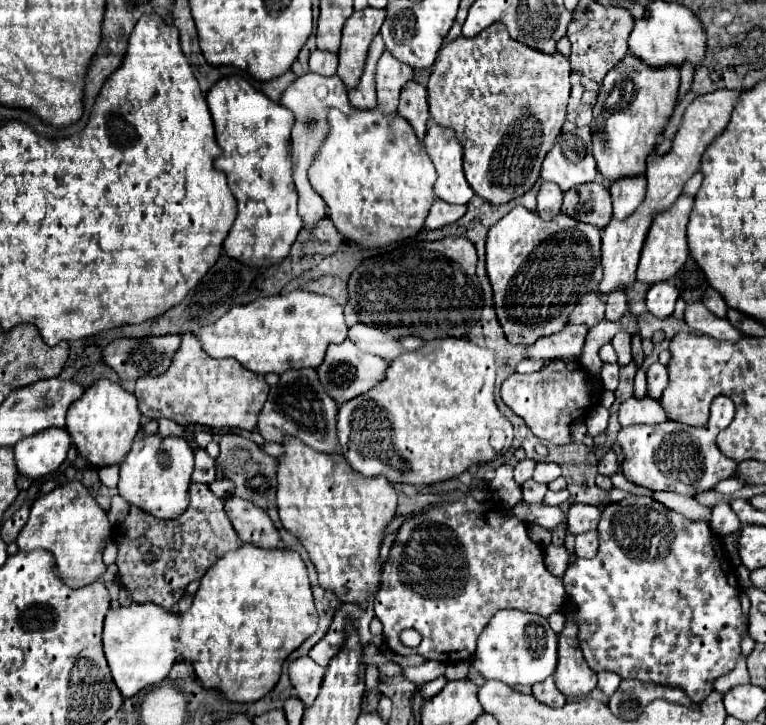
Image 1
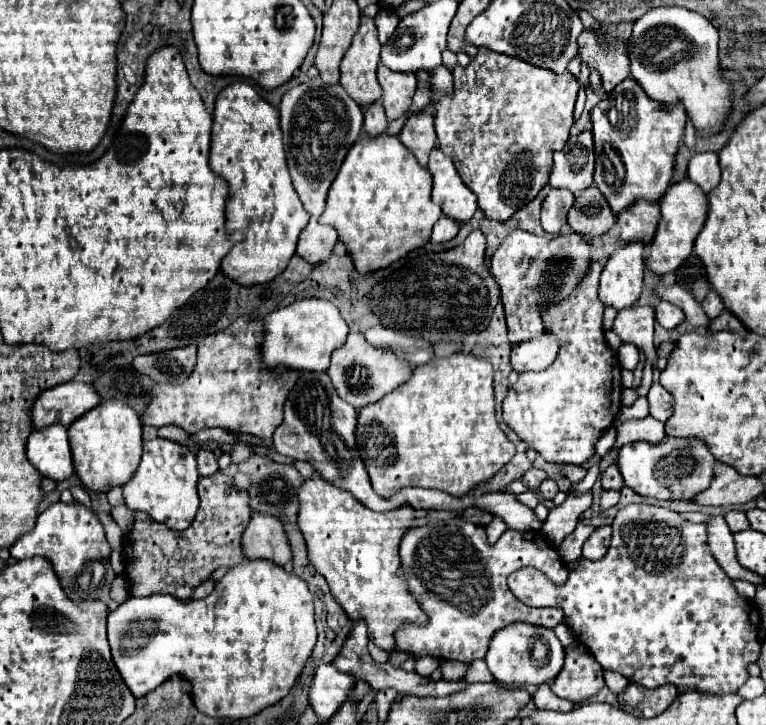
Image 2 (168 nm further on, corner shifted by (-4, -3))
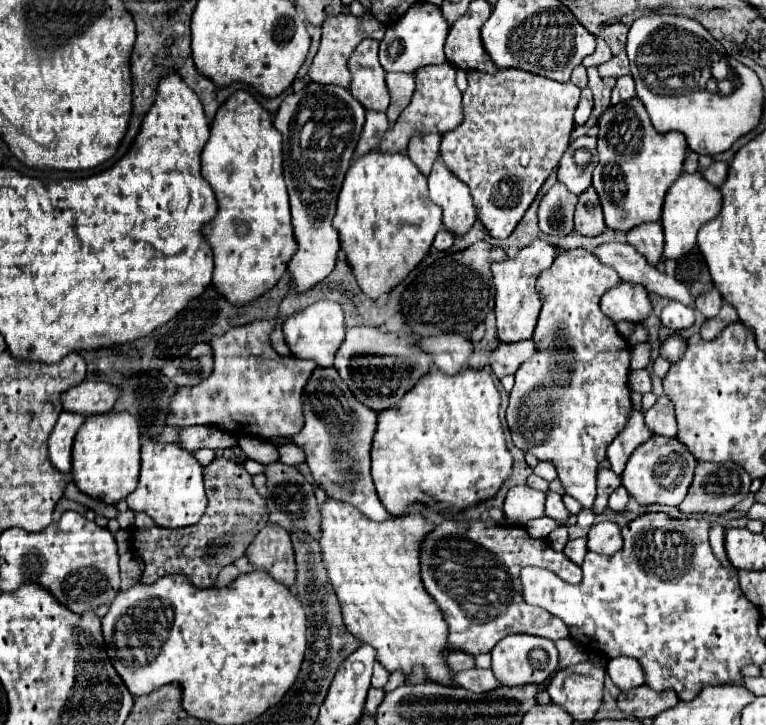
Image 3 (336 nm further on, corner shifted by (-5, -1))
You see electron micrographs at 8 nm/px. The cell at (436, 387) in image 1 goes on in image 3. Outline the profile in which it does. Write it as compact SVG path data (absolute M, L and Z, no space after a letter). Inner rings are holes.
M434 368L396 408L380 412L372 444L372 478L384 508L392 516L404 516L406 508L414 502L426 504L430 512L446 512L448 508L464 510L494 498L504 480L512 474L512 454L504 442L498 408L500 394L486 370L466 368L456 376L446 376Z

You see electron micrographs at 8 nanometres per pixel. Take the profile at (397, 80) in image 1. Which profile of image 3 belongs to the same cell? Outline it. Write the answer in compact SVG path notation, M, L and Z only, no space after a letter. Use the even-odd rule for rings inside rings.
M386 74L386 84L390 90L390 106L386 110L386 116L390 122L396 122L400 112L410 104L412 92L414 92L414 76L412 74Z

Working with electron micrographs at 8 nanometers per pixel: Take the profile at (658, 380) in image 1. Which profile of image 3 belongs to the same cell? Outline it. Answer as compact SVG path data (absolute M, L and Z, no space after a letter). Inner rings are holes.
M660 396L658 402L644 412L644 424L648 424L648 430L652 430L652 434L676 436L674 404L666 396Z

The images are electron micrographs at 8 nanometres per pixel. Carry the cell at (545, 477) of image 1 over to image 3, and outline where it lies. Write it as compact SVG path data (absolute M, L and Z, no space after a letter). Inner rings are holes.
M546 492L546 516L552 518L552 520L556 520L560 526L566 526L566 524L568 524L570 512L566 510L560 494L556 494L556 492Z

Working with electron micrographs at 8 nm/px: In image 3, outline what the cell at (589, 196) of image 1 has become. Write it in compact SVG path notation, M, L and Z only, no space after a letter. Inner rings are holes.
M590 186L586 192L580 194L576 204L576 216L574 216L574 230L582 236L598 236L604 232L604 216L600 208L600 200L596 190Z

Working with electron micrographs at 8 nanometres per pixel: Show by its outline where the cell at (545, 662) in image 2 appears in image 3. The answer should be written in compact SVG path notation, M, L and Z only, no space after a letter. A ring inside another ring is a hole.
M512 634L500 640L496 648L492 648L492 672L504 686L524 686L524 684L540 684L546 682L558 664L558 650L552 640L528 636L528 634Z

